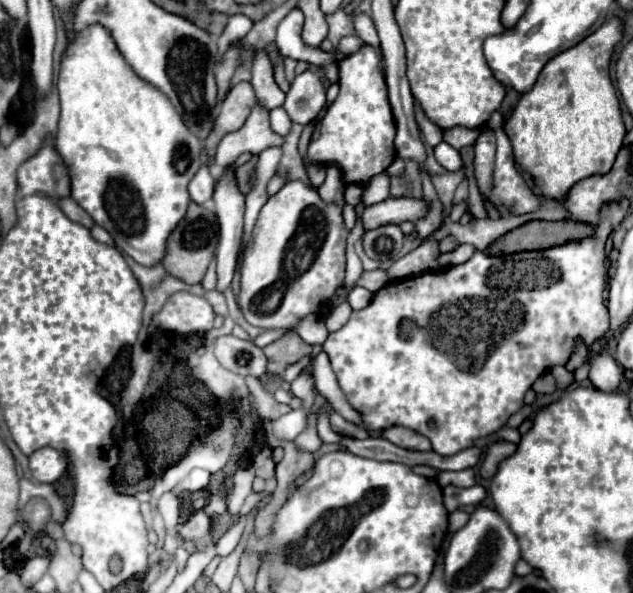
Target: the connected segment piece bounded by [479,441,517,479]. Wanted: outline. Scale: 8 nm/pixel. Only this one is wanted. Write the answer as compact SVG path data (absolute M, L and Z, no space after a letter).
M499 441L499 443L493 443L487 447L485 451L485 459L483 459L483 465L479 469L481 477L483 479L491 479L499 467L499 463L507 457L511 457L513 453L517 451L517 445L515 443L509 443L509 441Z

